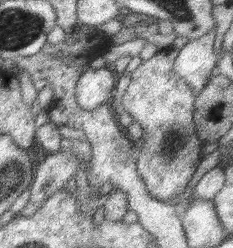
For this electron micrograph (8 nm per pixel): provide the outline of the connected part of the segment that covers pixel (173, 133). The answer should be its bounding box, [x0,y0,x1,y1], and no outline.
[121,49,203,201]

